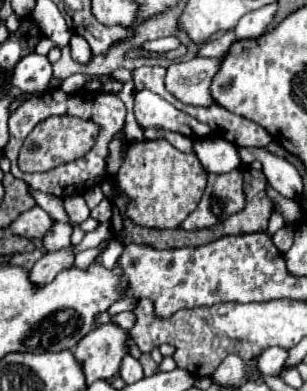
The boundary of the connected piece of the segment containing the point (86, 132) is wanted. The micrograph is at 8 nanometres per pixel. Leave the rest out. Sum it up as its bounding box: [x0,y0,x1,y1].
[20,116,100,173]

